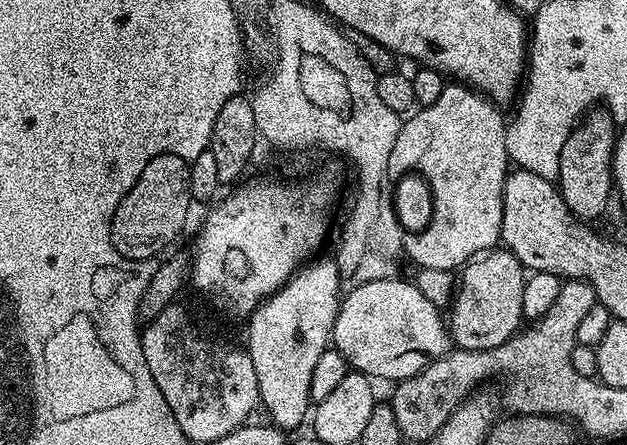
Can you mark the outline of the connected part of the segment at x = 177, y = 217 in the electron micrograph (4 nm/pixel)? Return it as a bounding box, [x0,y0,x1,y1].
[112,153,193,261]

